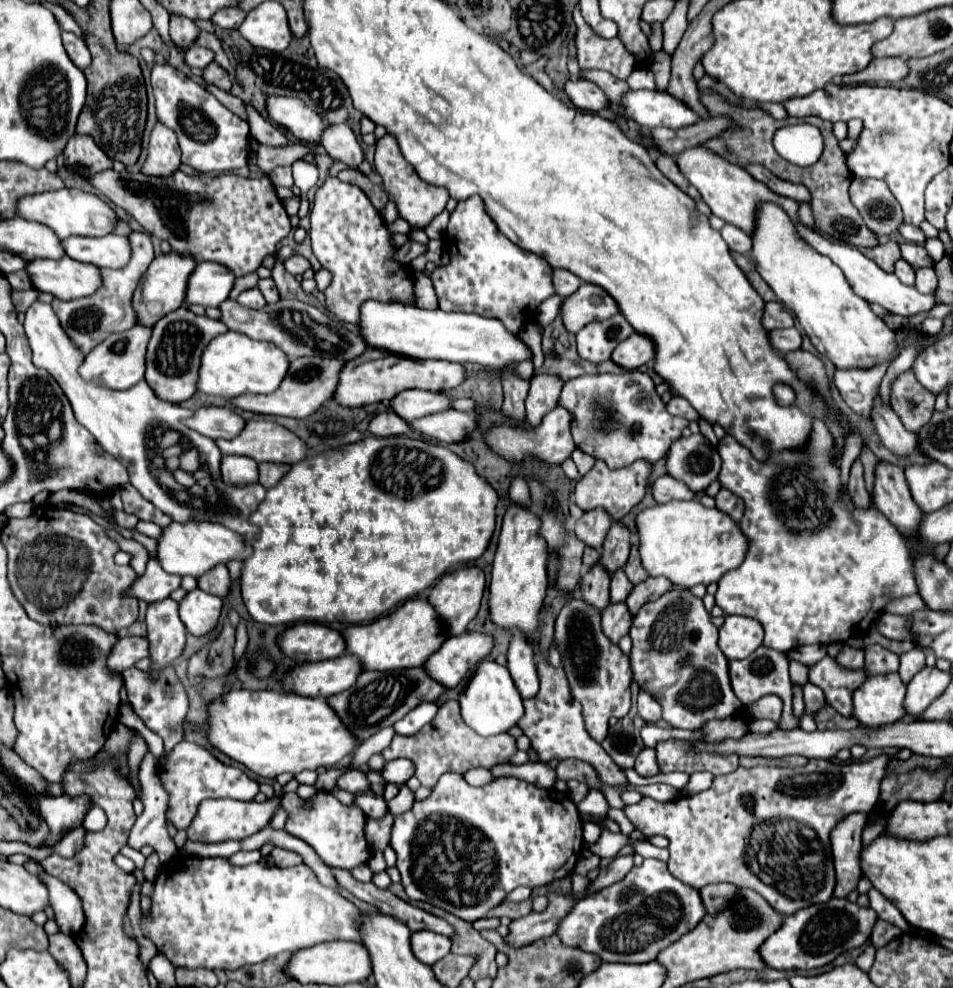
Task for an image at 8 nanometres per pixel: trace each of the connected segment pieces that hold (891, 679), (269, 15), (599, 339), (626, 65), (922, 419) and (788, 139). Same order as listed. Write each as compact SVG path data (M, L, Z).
M899 673L873 675L853 693L853 717L867 721L867 727L895 723L907 713L903 707L905 693L907 685Z
M265 1L247 13L239 33L253 45L269 51L283 51L293 35L287 25L287 15L281 3Z
M615 315L607 321L593 321L577 333L579 355L587 361L601 363L611 357L611 351L629 335L633 327L623 315Z
M579 7L573 11L573 19L577 25L577 61L581 71L607 71L617 79L627 79L641 63L625 45L615 39L599 39L591 27L587 27L585 19L579 13Z
M905 371L897 377L891 391L891 409L899 415L901 423L909 427L909 431L919 431L919 427L927 425L933 415L935 395L921 387L911 371Z
M799 123L787 125L775 133L775 151L793 165L807 167L813 165L823 153L823 137L817 127Z

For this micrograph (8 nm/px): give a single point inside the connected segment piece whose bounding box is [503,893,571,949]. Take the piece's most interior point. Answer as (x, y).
(528, 929)

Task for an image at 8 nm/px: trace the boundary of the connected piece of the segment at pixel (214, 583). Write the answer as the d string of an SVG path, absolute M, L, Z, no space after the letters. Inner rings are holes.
M225 565L215 567L213 571L205 573L197 581L199 581L199 589L203 589L203 591L207 591L211 595L217 595L221 599L225 599L231 593L231 573L229 573L229 569Z

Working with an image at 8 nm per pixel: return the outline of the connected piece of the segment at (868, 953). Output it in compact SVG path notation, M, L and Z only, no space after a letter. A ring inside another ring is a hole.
M869 945L859 957L857 957L857 961L855 963L859 963L859 967L863 969L863 971L869 971L871 969L871 965L873 965L873 959L875 959L875 947L873 945Z

